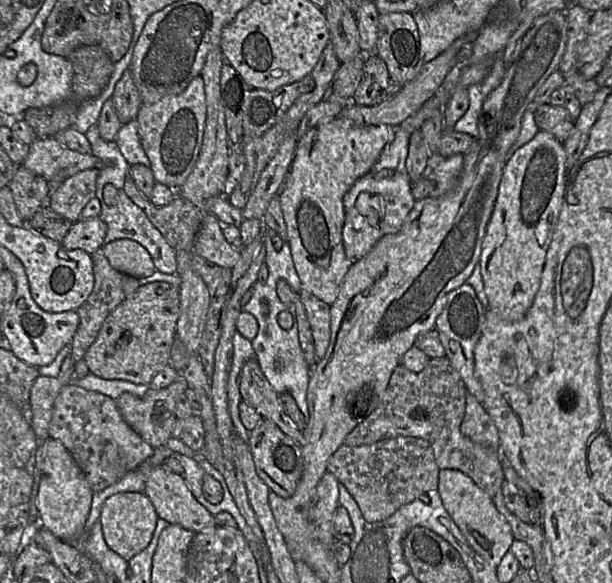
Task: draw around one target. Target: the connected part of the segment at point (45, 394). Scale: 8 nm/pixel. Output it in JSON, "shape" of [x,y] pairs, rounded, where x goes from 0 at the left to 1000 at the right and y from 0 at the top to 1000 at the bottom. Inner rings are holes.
{"shape":[[[113,607],[105,616],[93,647],[62,645],[49,667],[46,719],[65,758],[80,751],[90,684],[101,664],[121,652],[121,630],[123,623]]]}

